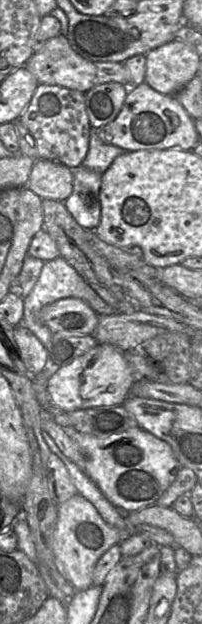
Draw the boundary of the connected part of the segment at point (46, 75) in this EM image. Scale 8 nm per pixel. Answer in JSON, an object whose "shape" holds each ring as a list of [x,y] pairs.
{"shape":[[[63,34],[47,41],[39,52],[33,53],[25,66],[37,78],[39,84],[58,85],[83,93],[108,82],[130,86],[130,73],[123,63],[86,60],[73,51]]]}

